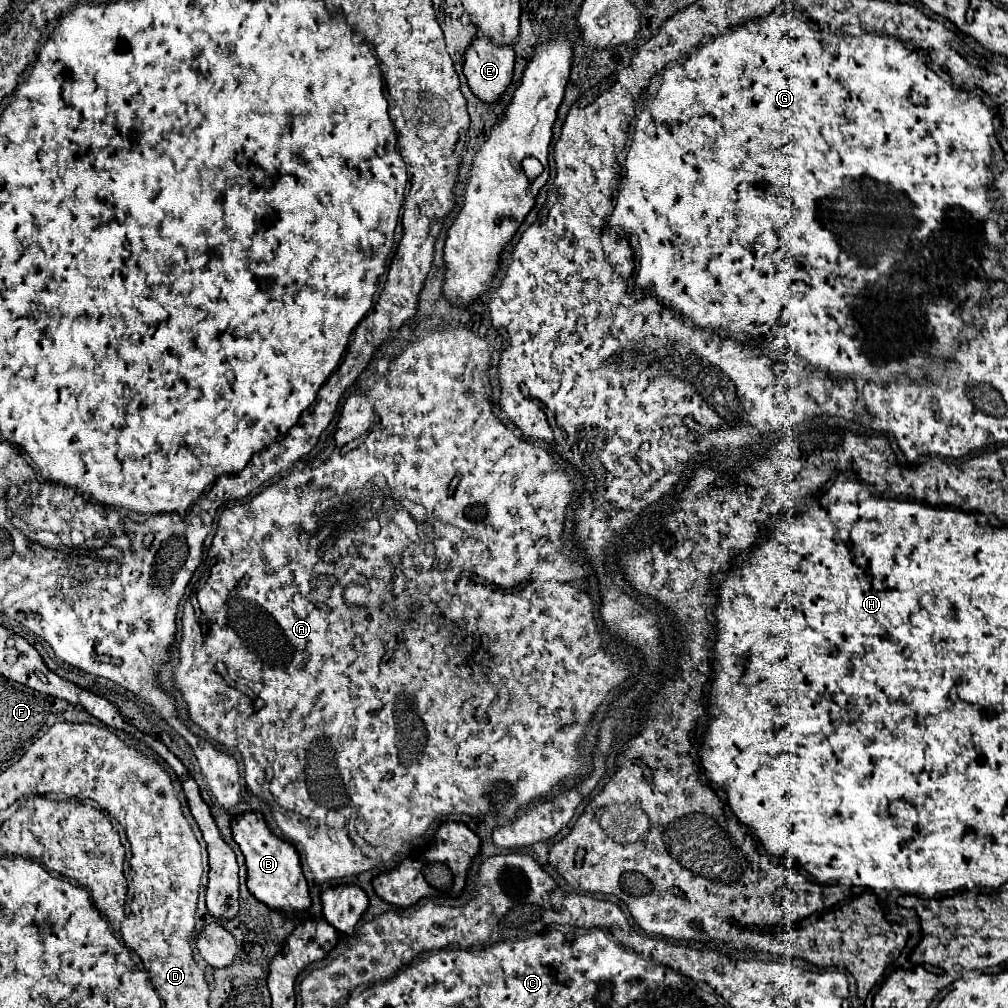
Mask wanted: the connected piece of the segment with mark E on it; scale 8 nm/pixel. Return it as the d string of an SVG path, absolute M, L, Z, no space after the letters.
M477 34L465 54L463 72L471 92L485 104L495 104L513 80L513 46L495 46Z

